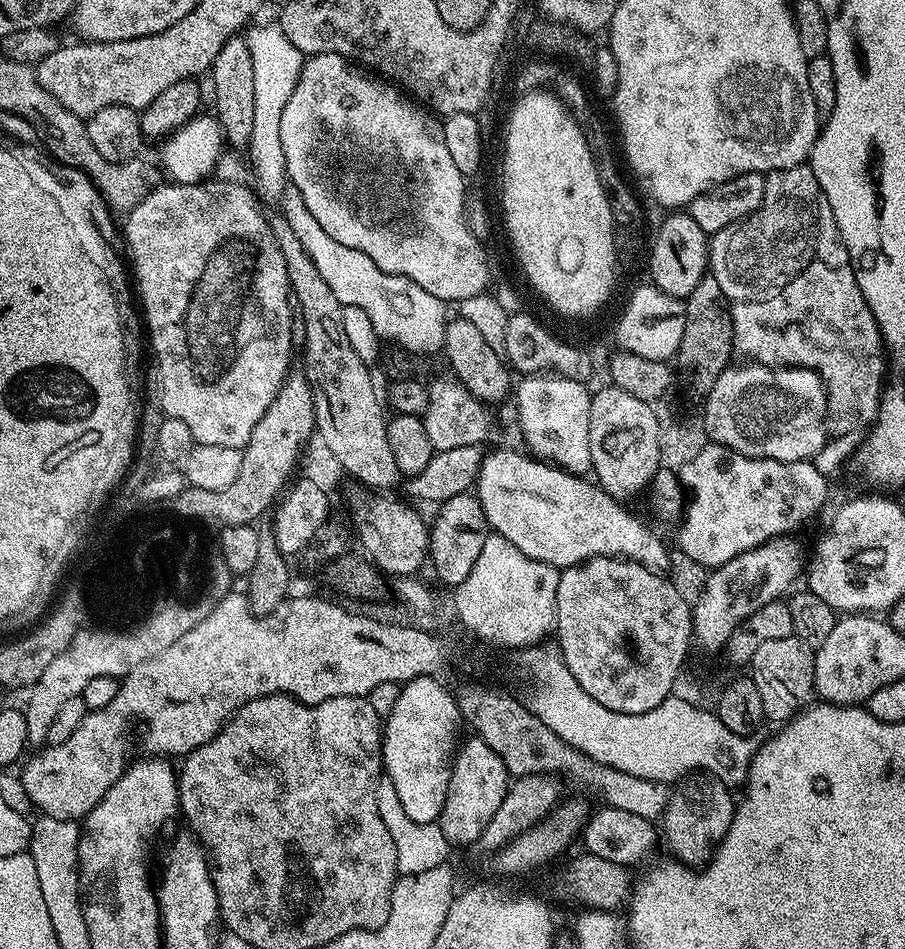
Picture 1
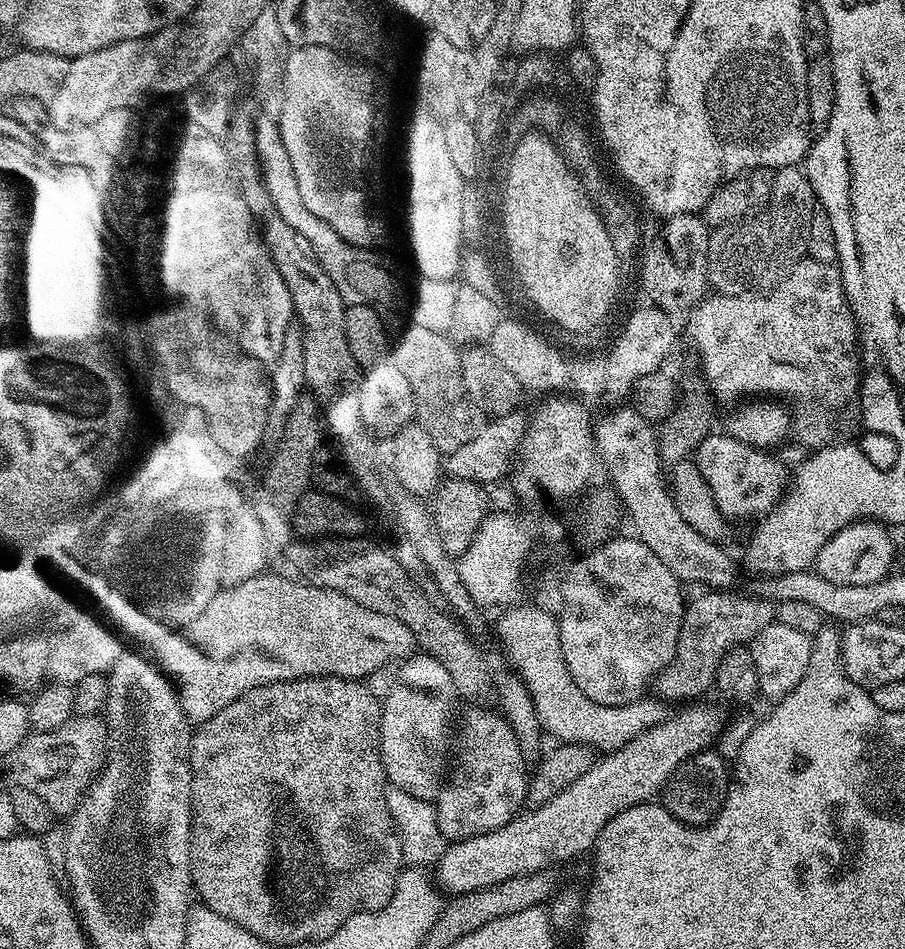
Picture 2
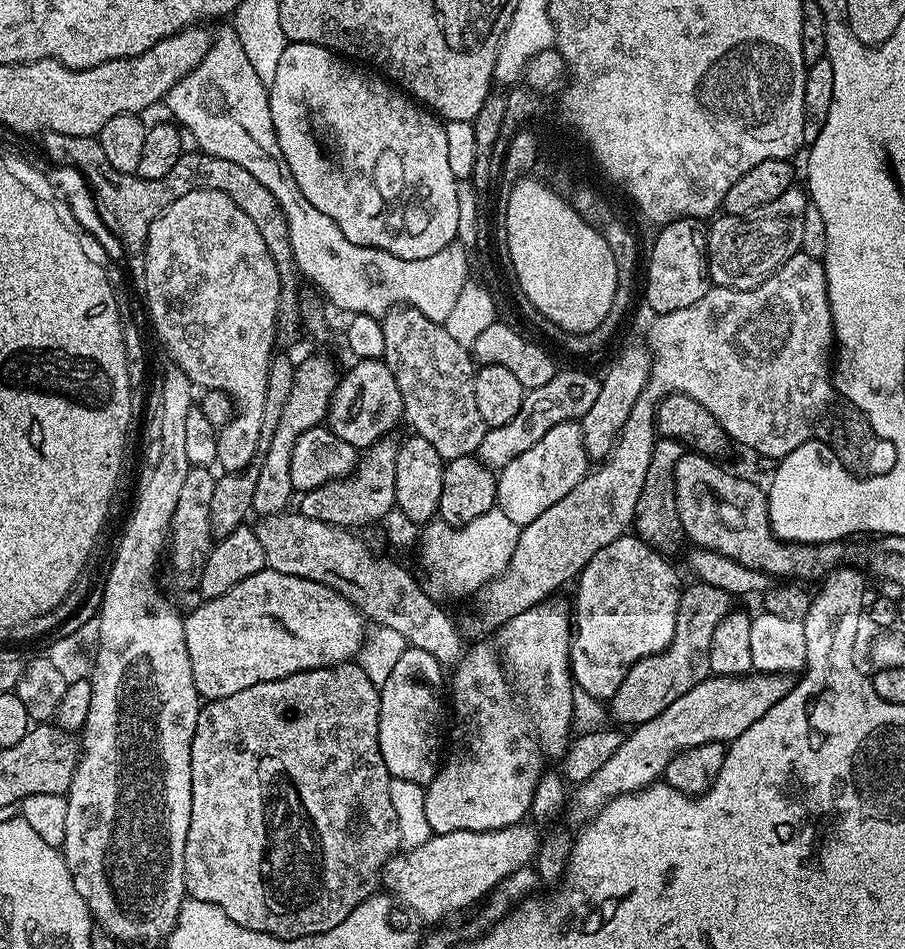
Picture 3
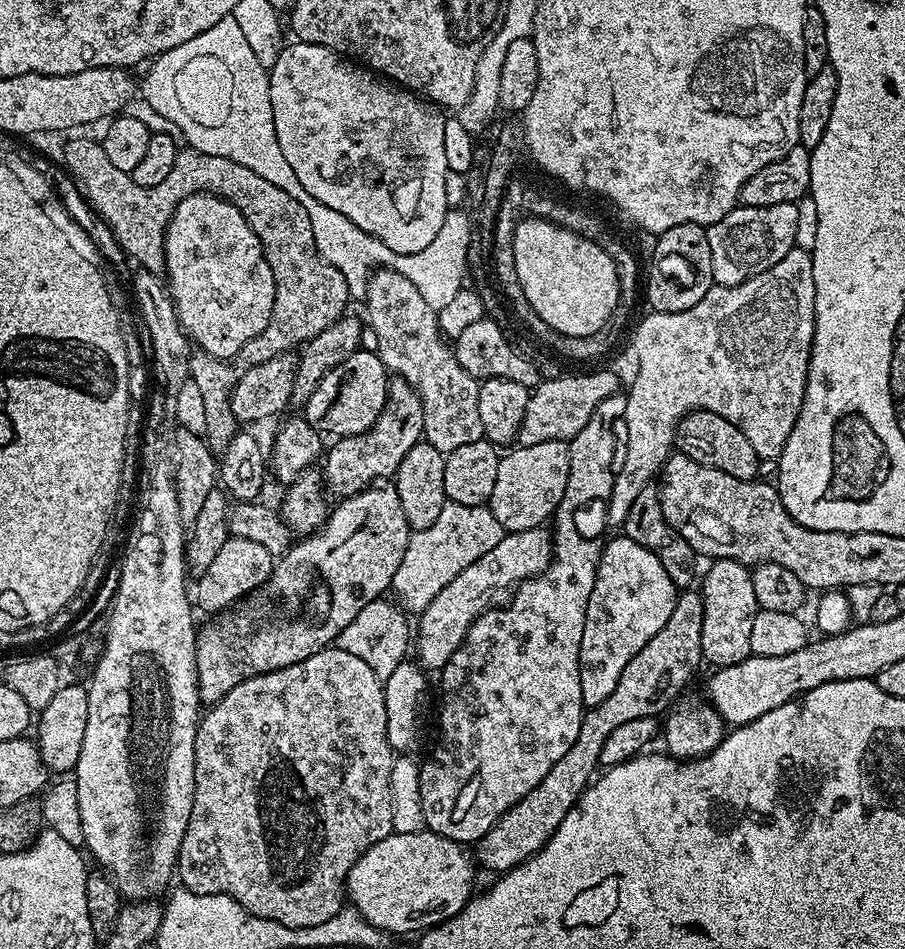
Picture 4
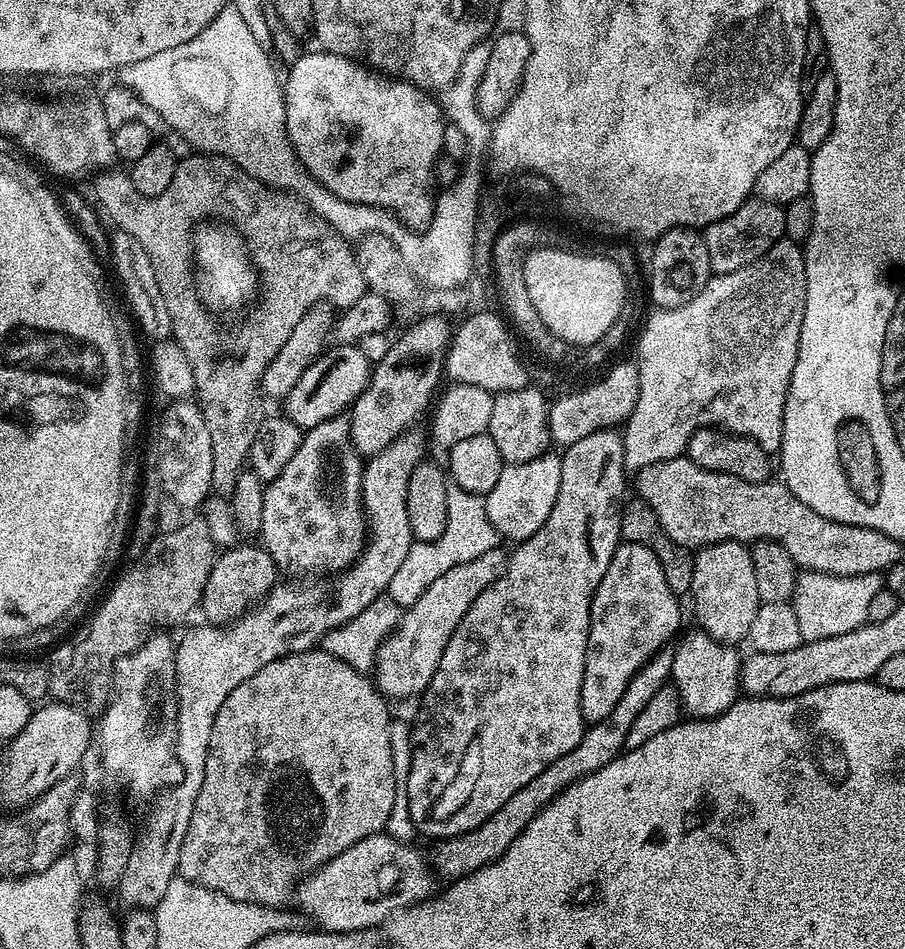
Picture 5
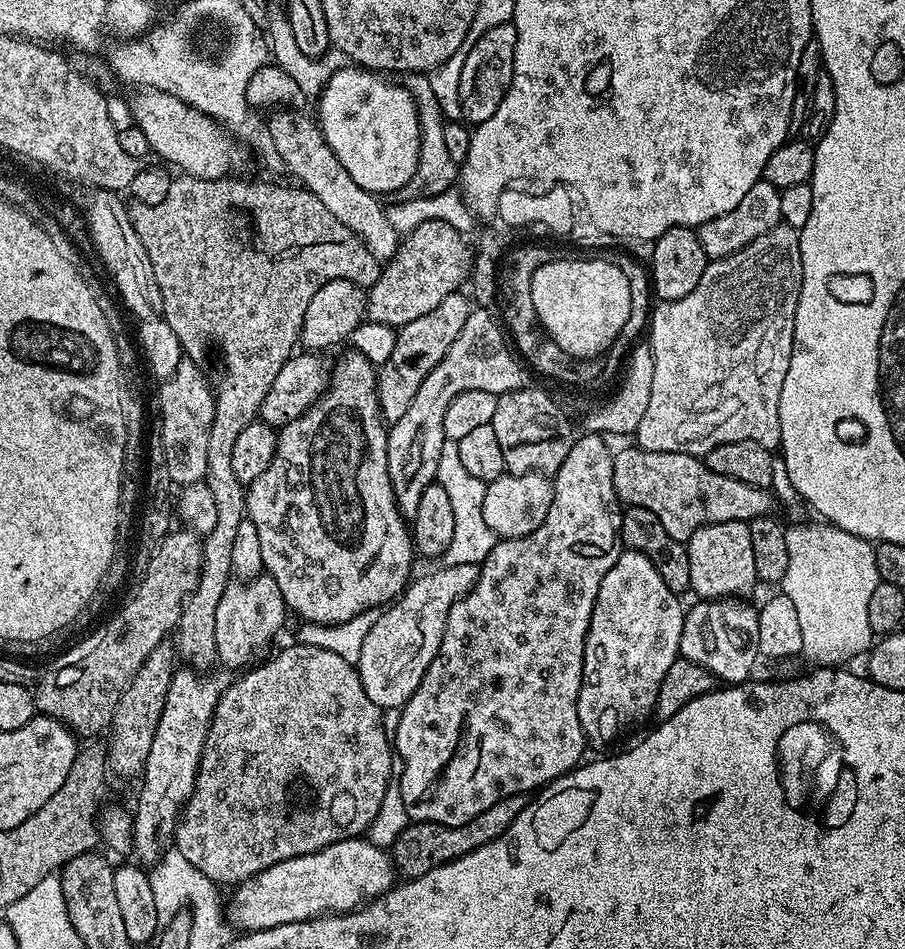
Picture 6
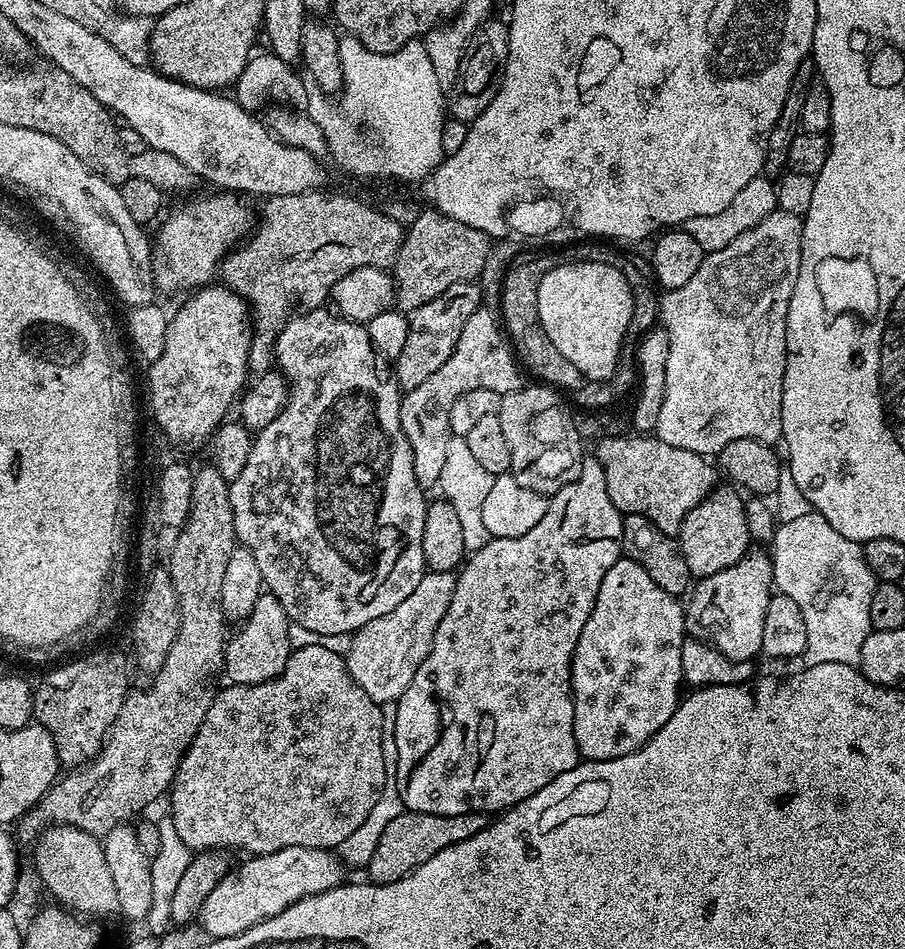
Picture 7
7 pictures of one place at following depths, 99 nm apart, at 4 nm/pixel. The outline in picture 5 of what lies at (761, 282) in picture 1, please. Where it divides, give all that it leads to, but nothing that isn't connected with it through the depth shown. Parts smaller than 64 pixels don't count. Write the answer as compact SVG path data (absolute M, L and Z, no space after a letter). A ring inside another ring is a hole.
M749 198L742 206L738 206L738 210L734 210L734 214L707 225L703 233L713 273L730 274L730 270L742 270L742 266L750 266L750 262L762 258L762 254L785 239L784 210L781 205Z

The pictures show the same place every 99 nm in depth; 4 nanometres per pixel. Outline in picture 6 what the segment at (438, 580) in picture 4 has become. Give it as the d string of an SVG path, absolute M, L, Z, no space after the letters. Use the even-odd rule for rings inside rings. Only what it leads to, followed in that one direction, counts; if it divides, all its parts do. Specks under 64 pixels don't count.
M445 440L442 446L442 458L438 458L438 474L435 483L450 494L450 507L454 509L454 538L450 546L444 551L442 557L443 566L466 566L475 564L477 566L484 563L484 559L494 550L497 542L497 534L486 526L486 518L482 514L482 502L486 498L487 483L462 466L462 458L458 455L458 446L455 440Z

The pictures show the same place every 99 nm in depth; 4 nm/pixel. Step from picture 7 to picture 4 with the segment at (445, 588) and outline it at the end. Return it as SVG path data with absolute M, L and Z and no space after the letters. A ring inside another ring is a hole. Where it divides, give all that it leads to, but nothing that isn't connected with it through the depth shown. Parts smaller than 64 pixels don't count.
M547 527L510 532L500 539L494 550L482 554L482 558L462 570L462 574L458 574L454 582L450 582L450 586L446 586L446 590L437 594L434 602L430 602L419 613L420 625L414 628L414 656L416 652L415 659L420 667L425 670L443 668L466 638L472 623L490 606L503 605L510 590L523 580L544 571L548 567L551 551L552 536Z

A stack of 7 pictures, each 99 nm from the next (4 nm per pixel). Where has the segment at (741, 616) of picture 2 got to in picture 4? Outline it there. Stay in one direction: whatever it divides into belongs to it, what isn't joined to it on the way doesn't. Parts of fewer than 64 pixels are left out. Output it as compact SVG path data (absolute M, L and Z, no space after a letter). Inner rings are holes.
M696 590L681 591L676 597L670 618L666 618L666 626L662 626L662 630L658 630L658 634L654 634L654 638L650 638L650 642L646 642L646 646L642 646L642 650L638 650L638 654L634 654L630 662L626 662L626 670L622 670L622 678L618 678L618 686L614 686L614 690L606 694L604 701L597 708L588 708L585 711L582 726L578 730L578 738L574 738L574 746L570 746L570 750L566 750L566 754L562 754L562 758L554 762L550 774L546 774L546 778L542 778L542 782L538 782L538 786L530 790L530 794L526 794L517 804L510 806L510 810L506 810L506 814L502 814L502 818L494 826L490 826L487 834L475 845L474 856L483 871L485 868L486 871L492 872L491 874L503 874L536 855L539 848L552 837L554 830L558 830L562 818L566 818L568 811L579 802L580 795L588 789L588 785L597 775L601 767L600 755L606 746L606 738L610 738L610 734L614 734L614 730L618 730L618 726L624 725L625 722L634 722L636 718L647 716L659 717L667 713L676 701L681 699L683 692L680 691L691 682L692 675L702 668L703 617L703 595Z

